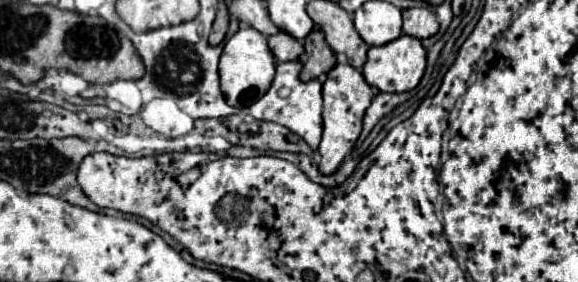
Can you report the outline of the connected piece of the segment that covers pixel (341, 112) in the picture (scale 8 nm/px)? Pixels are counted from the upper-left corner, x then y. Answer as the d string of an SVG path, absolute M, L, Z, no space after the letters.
M336 64L328 72L328 78L322 86L322 94L324 94L324 110L322 110L324 136L322 136L322 142L318 146L318 152L322 156L320 158L320 172L332 174L340 166L342 158L356 144L356 140L360 136L360 130L362 130L364 112L366 112L366 108L370 106L370 102L374 98L374 90L372 90L372 86L368 86L362 72L358 72L354 66Z

